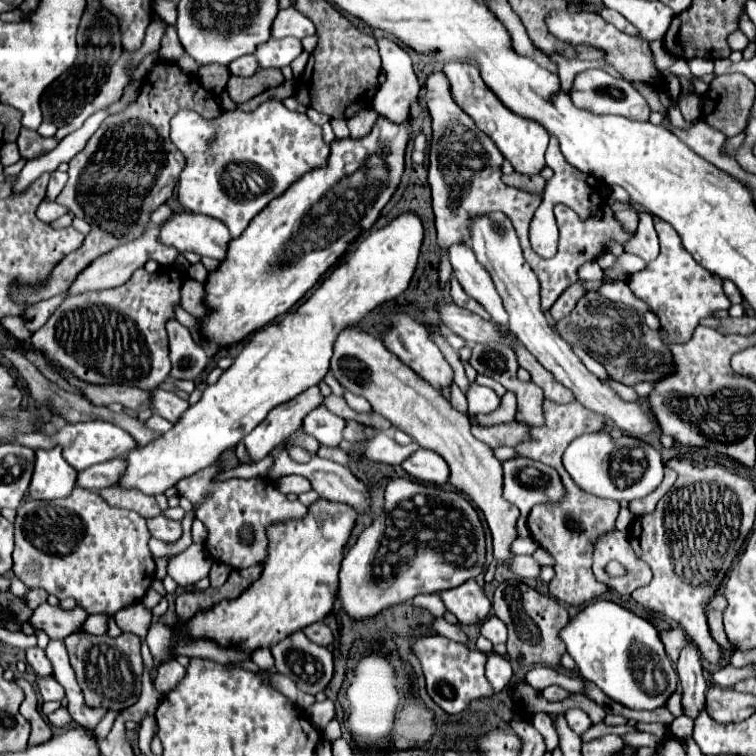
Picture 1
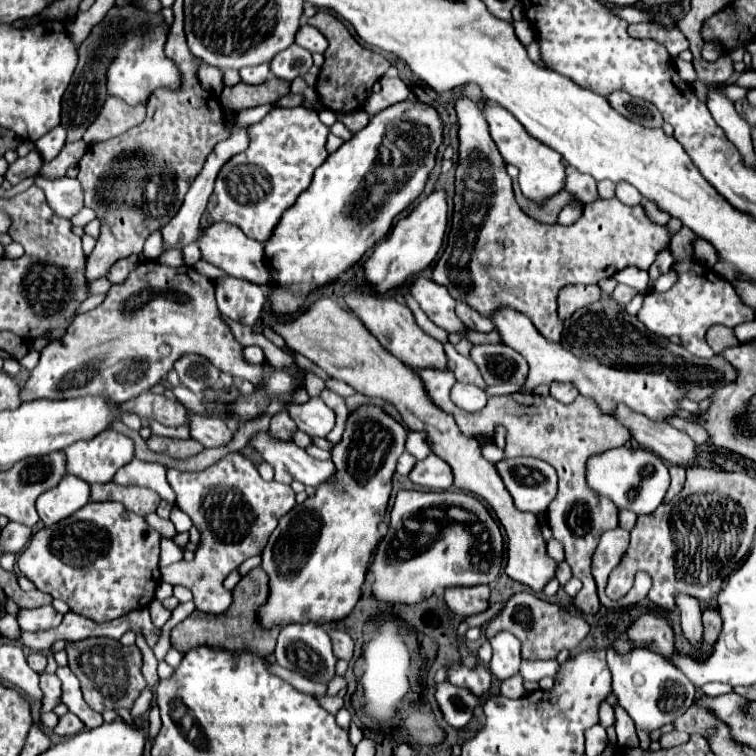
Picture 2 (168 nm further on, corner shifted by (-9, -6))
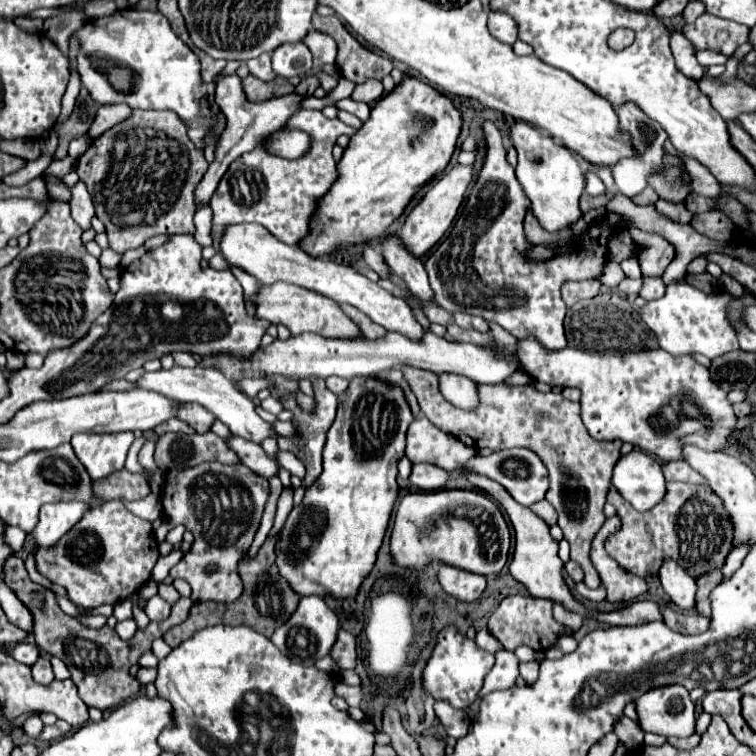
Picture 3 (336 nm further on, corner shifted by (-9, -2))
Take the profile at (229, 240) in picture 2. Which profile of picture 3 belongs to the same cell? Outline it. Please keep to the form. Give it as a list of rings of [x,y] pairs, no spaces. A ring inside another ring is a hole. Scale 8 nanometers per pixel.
[[[239,223],[239,225],[227,227],[227,231],[223,231],[223,239],[221,239],[219,247],[221,247],[221,255],[225,257],[225,261],[229,265],[235,265],[235,267],[247,271],[261,285],[271,285],[277,281],[293,283],[293,285],[311,289],[315,293],[321,293],[337,303],[349,303],[349,305],[357,307],[367,317],[371,317],[373,323],[385,327],[387,331],[397,331],[401,335],[407,335],[409,339],[423,337],[423,327],[417,323],[411,307],[403,299],[391,295],[379,283],[373,283],[371,279],[357,273],[349,265],[341,265],[329,257],[321,257],[321,259],[309,257],[299,247],[291,247],[291,245],[275,239],[265,227],[261,227],[257,223]]]

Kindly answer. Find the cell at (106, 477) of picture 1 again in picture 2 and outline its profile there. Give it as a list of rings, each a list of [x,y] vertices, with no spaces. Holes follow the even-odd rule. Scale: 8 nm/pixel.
[[[133,459],[131,463],[127,463],[125,467],[121,467],[115,475],[115,483],[123,483],[123,485],[139,485],[139,487],[147,487],[159,493],[161,499],[165,499],[167,503],[175,503],[175,493],[167,483],[165,477],[165,467],[161,463],[147,463],[141,459]]]

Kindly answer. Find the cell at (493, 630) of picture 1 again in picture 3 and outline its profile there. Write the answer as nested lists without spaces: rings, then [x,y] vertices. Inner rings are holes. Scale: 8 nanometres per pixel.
[[[501,649],[495,653],[495,665],[487,673],[479,697],[485,697],[489,691],[495,689],[505,689],[507,685],[515,685],[517,679],[519,679],[519,659],[515,657],[513,651]]]

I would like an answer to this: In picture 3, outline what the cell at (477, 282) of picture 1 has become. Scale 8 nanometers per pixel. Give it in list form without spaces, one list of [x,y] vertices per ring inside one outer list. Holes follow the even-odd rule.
[[[527,335],[527,339],[519,339],[517,343],[517,351],[519,351],[519,361],[523,363],[523,371],[527,375],[531,375],[533,379],[537,381],[543,381],[551,387],[577,387],[581,391],[581,417],[583,417],[583,423],[587,427],[587,431],[591,433],[591,437],[595,439],[621,439],[623,443],[631,443],[635,447],[639,447],[641,451],[645,453],[653,453],[657,455],[661,461],[677,461],[681,459],[681,445],[685,443],[693,443],[697,447],[703,447],[707,451],[719,451],[727,441],[733,441],[737,439],[737,433],[733,433],[733,425],[735,425],[735,413],[731,409],[731,403],[727,401],[727,393],[711,381],[711,375],[707,371],[707,367],[699,365],[693,357],[685,355],[685,357],[673,357],[669,353],[665,353],[663,349],[659,351],[639,351],[639,352],[627,352],[627,353],[587,353],[587,351],[581,351],[581,349],[575,349],[575,347],[563,347],[563,351],[545,351],[545,347],[541,343],[535,343],[535,335]]]

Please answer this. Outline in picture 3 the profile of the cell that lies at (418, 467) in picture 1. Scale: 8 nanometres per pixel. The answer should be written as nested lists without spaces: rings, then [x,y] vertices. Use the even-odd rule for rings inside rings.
[[[417,463],[411,471],[411,483],[423,491],[439,491],[445,487],[449,473],[441,467],[435,467],[433,463]]]

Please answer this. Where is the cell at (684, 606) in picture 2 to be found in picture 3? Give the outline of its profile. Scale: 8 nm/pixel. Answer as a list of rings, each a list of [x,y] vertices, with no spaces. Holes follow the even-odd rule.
[[[667,559],[659,571],[659,579],[661,579],[665,593],[671,597],[671,601],[679,609],[695,607],[697,583],[693,577],[687,575],[687,571],[681,565],[677,565],[673,559]]]

